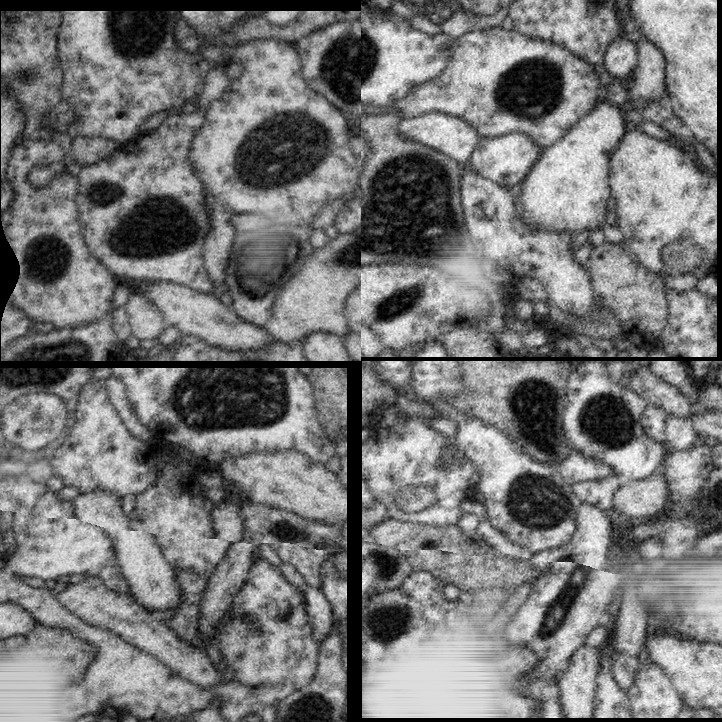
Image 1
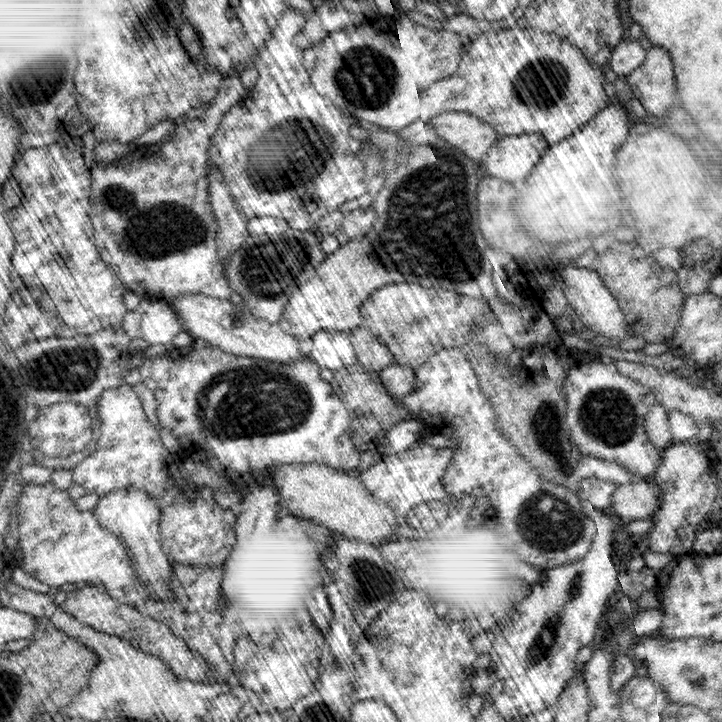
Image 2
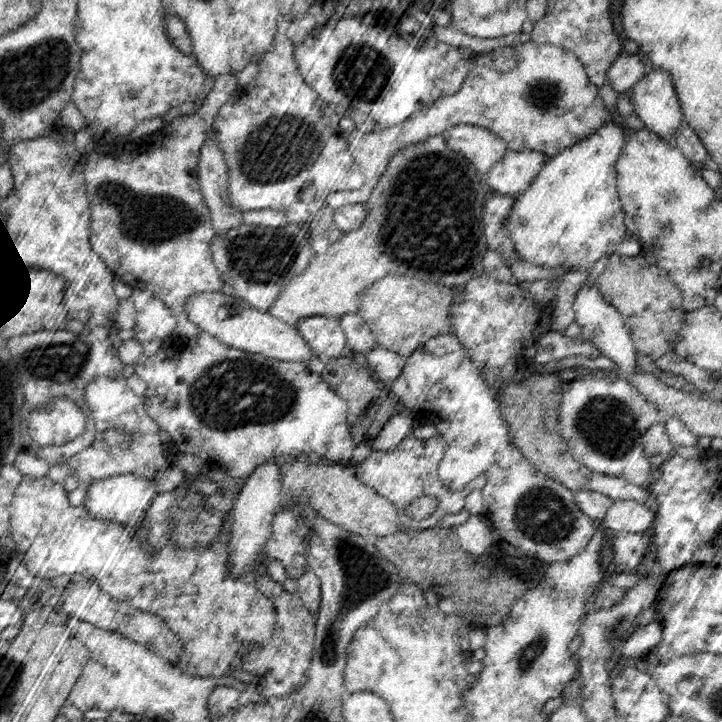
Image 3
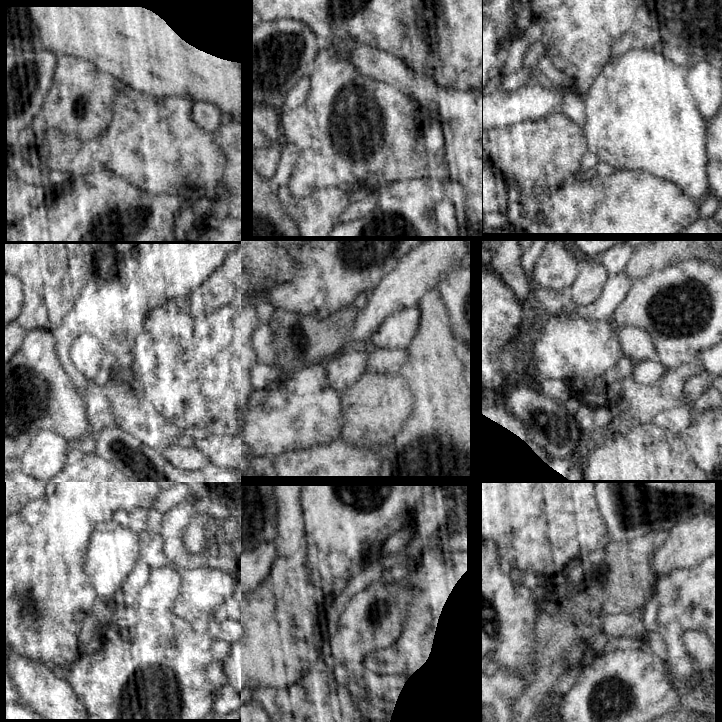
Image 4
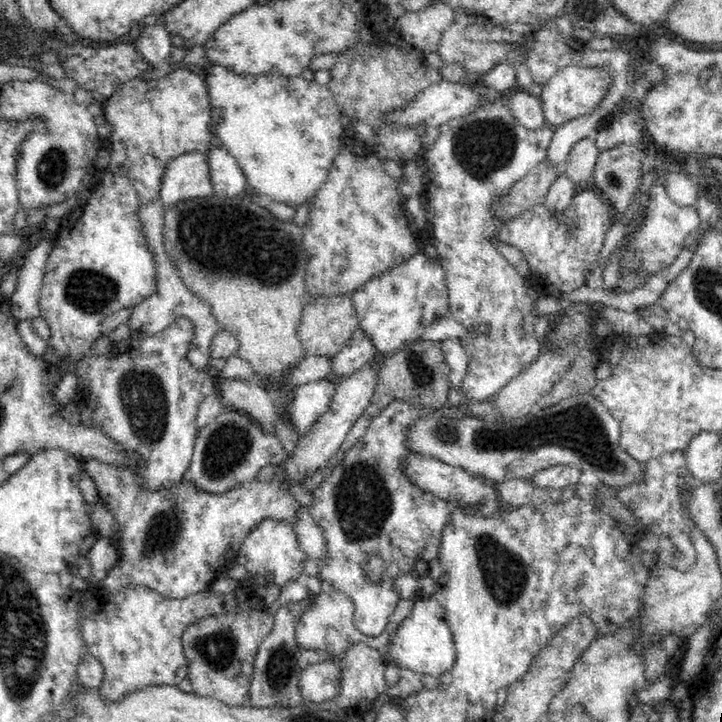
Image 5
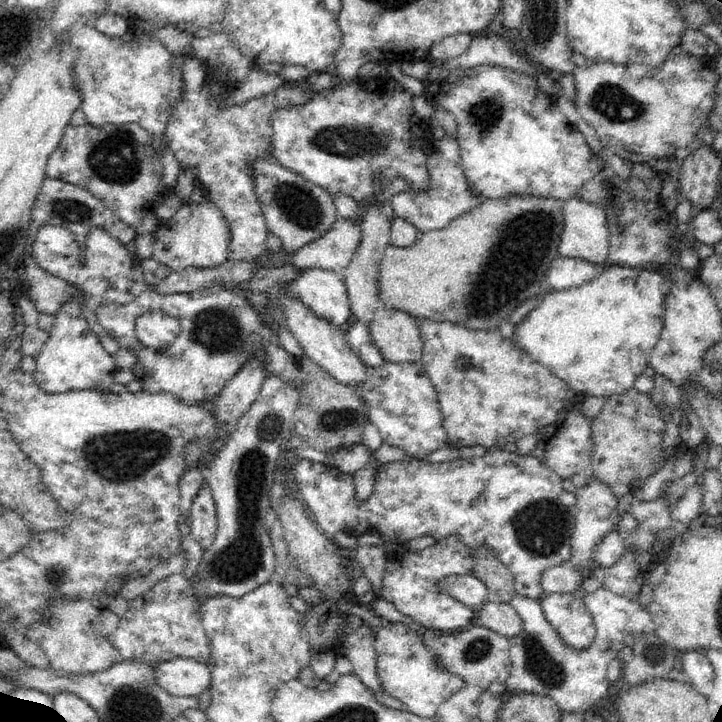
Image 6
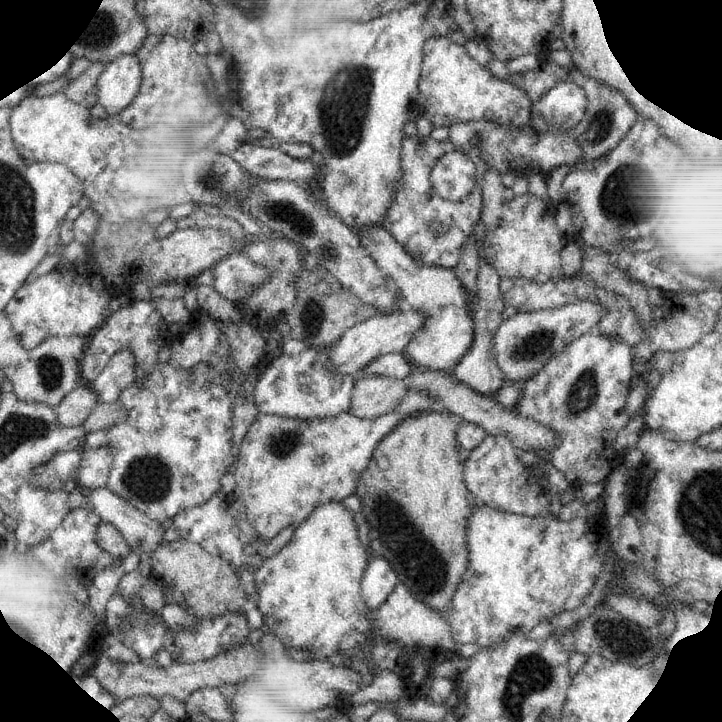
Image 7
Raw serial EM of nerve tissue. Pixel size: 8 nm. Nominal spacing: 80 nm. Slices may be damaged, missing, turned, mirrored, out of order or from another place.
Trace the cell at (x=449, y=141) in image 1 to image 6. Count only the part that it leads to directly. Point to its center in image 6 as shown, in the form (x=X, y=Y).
(x=585, y=237)

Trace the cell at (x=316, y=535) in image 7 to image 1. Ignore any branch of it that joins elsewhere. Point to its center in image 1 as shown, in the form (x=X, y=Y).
(x=568, y=190)

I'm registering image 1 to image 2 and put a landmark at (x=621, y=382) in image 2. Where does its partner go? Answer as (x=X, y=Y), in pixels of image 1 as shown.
(x=615, y=387)

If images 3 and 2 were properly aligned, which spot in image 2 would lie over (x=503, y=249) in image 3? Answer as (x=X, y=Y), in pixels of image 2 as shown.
(x=499, y=238)

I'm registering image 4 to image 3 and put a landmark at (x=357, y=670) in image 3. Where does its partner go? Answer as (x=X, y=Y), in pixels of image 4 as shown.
(x=88, y=469)

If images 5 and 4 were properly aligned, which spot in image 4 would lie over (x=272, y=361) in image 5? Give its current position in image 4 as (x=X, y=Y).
(x=436, y=372)

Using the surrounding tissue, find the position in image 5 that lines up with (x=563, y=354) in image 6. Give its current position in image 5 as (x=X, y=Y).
(x=310, y=166)

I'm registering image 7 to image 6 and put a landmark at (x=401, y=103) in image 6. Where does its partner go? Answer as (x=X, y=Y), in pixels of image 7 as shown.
(x=593, y=480)

